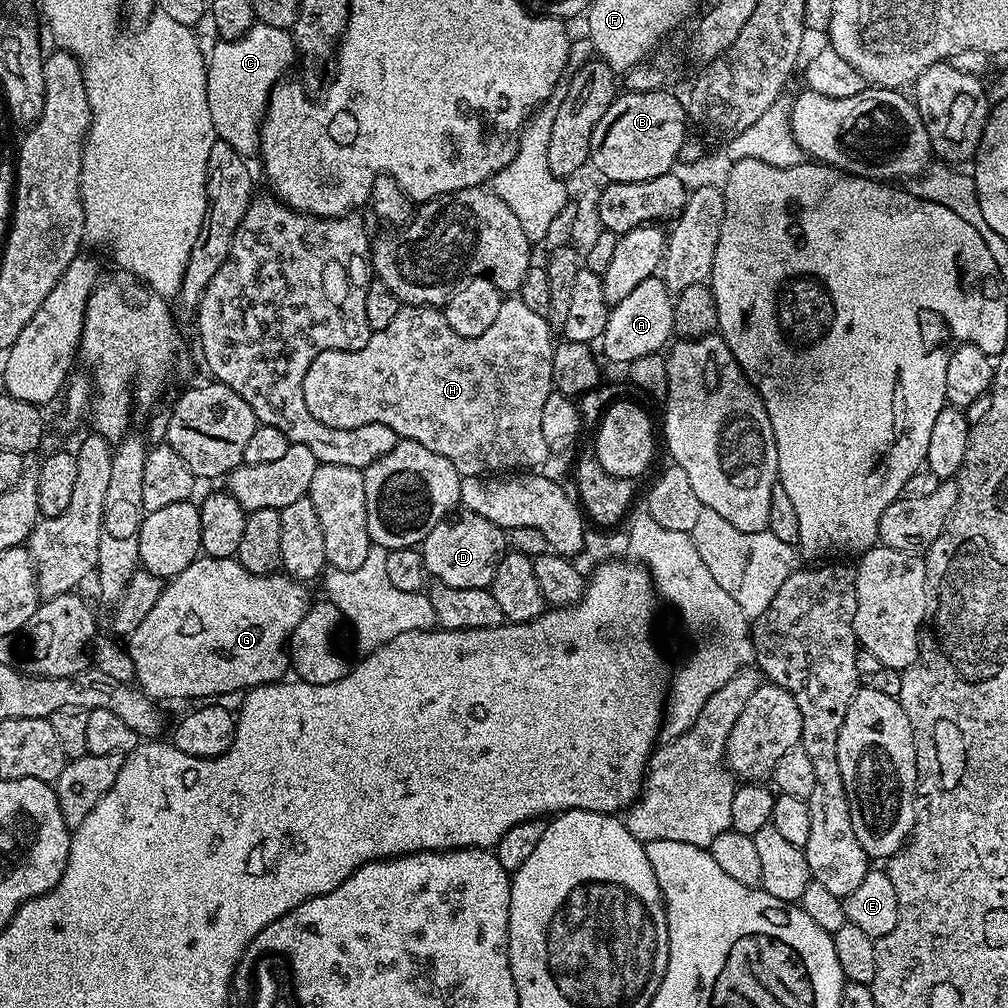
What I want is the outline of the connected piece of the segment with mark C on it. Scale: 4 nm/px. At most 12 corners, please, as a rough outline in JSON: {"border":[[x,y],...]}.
{"border":[[259,22],[207,59],[217,137],[254,158],[269,96],[297,59]]}

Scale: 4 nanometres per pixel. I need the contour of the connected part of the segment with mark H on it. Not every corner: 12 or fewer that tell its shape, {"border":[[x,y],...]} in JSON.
{"border":[[501,299],[462,338],[401,306],[310,362],[331,428],[390,426],[461,477],[550,456],[553,325]]}

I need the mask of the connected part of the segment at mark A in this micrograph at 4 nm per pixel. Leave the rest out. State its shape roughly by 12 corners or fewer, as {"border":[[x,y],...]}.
{"border":[[657,275],[609,309],[600,339],[622,365],[673,337],[675,303]]}

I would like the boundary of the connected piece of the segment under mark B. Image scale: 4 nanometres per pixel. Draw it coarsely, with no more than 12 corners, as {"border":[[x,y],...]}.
{"border":[[621,91],[590,138],[605,181],[673,171],[685,101]]}

